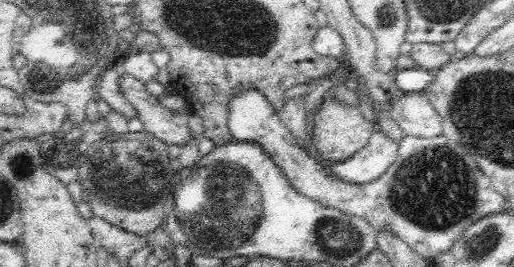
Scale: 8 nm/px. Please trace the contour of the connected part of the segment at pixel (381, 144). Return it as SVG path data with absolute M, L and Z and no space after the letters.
M377 128L366 146L348 160L329 161L327 168L334 176L350 184L364 184L380 178L396 160L400 142L392 140Z

